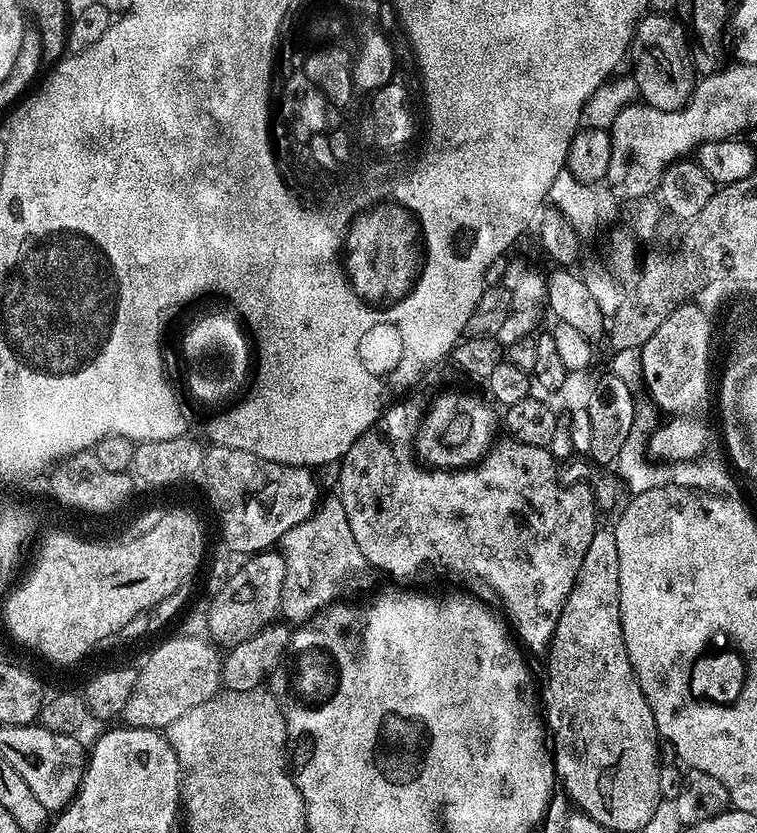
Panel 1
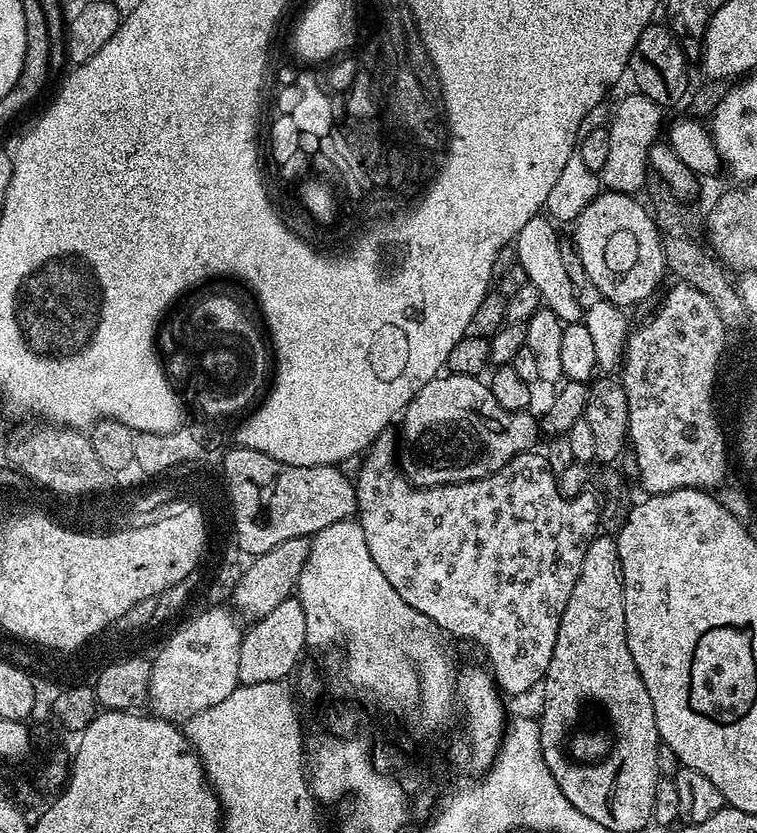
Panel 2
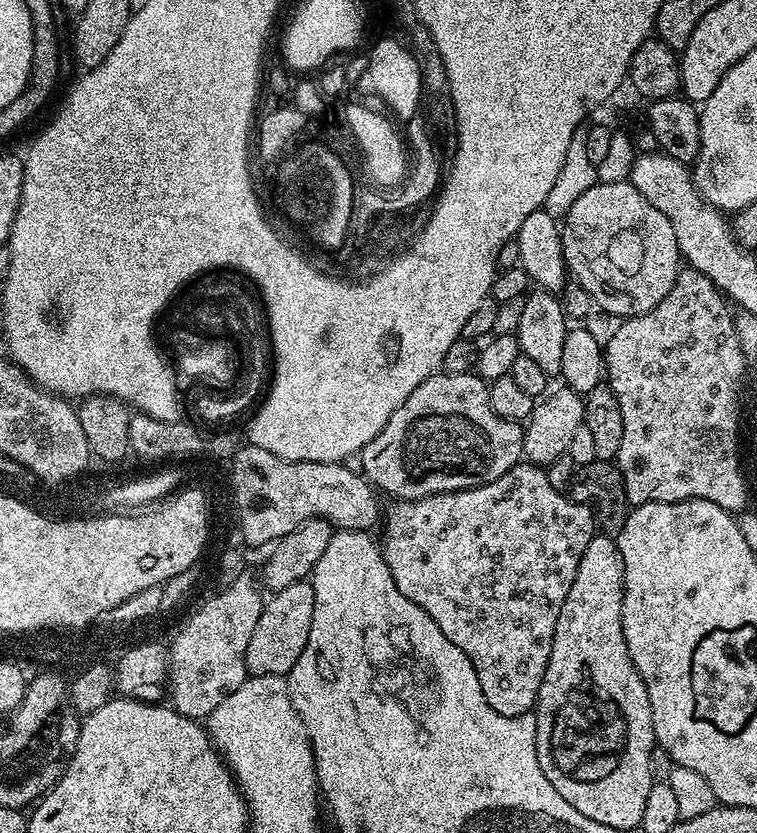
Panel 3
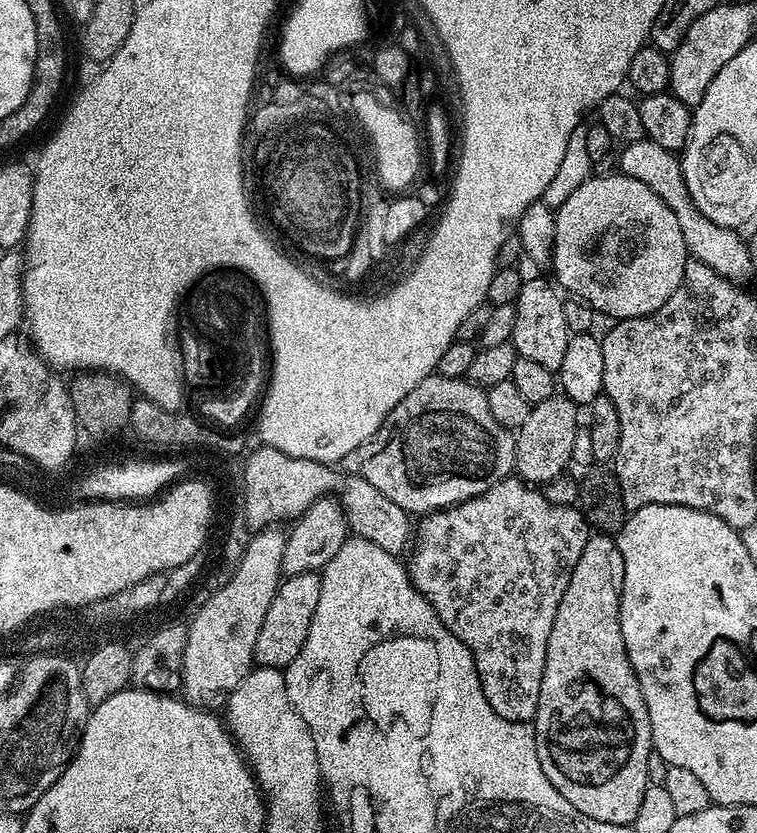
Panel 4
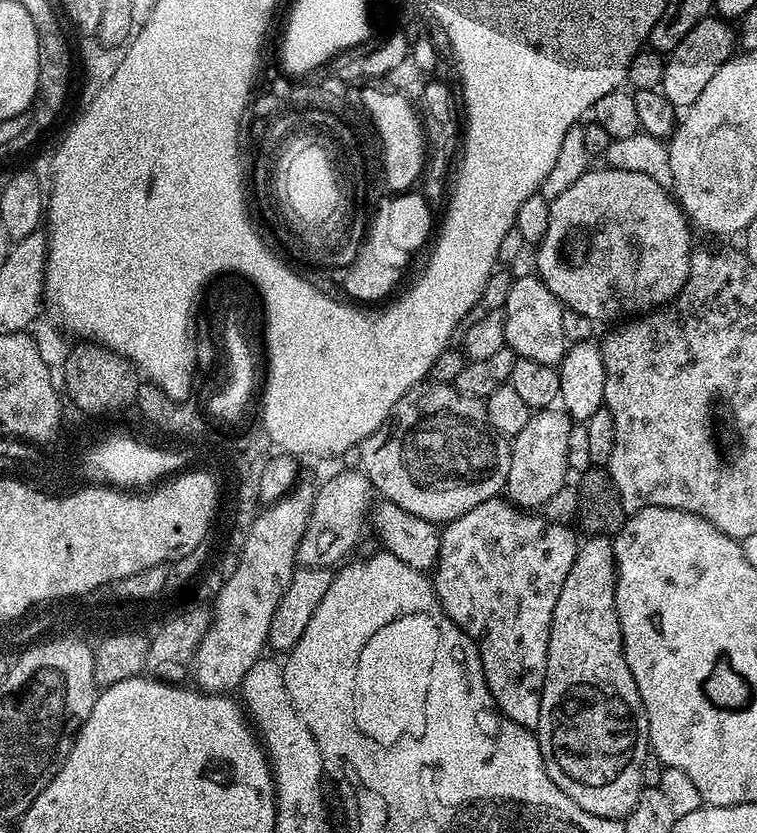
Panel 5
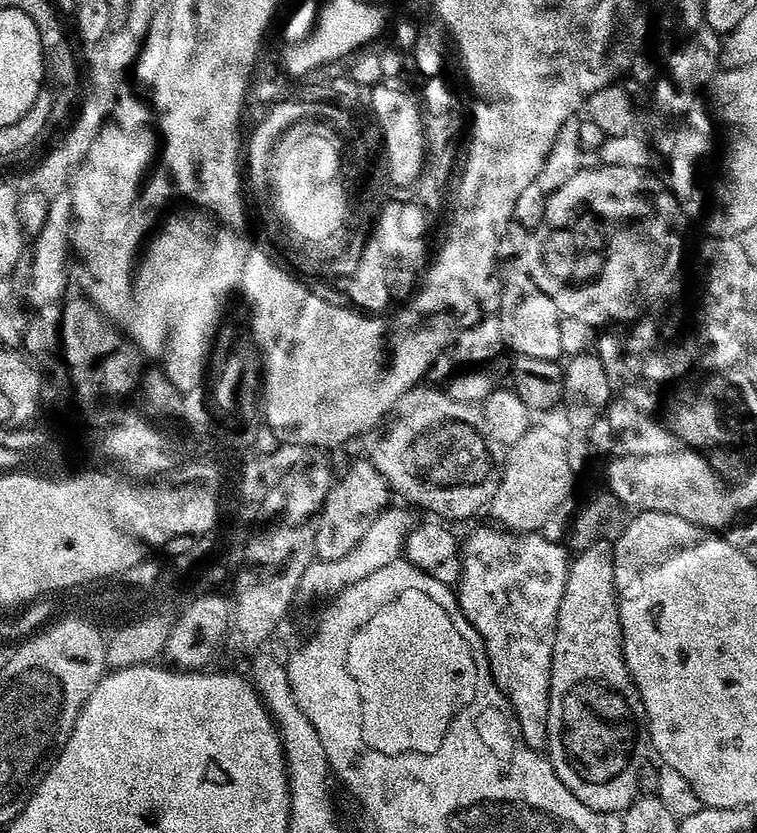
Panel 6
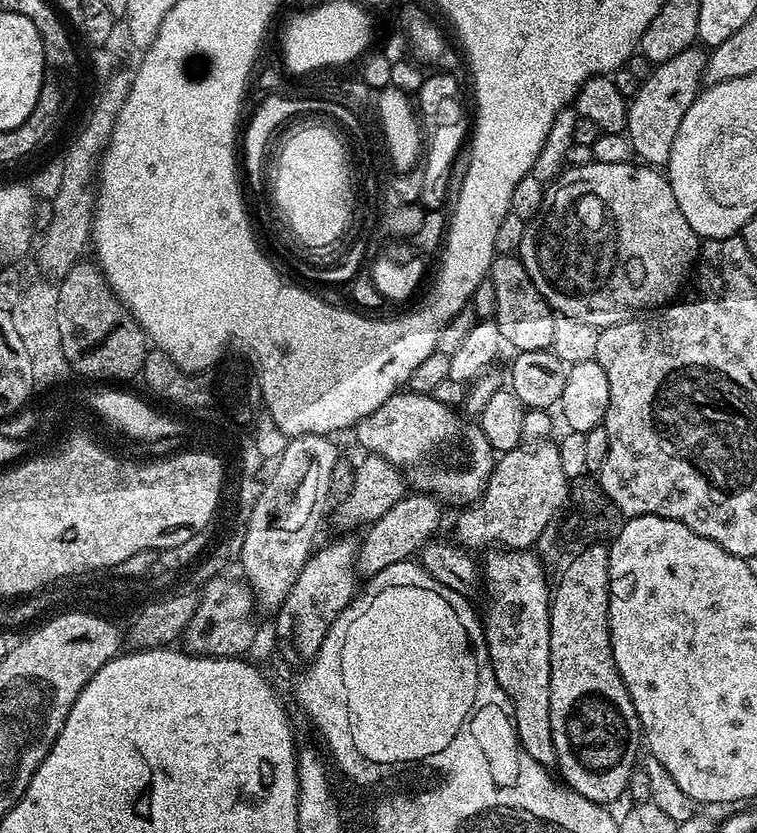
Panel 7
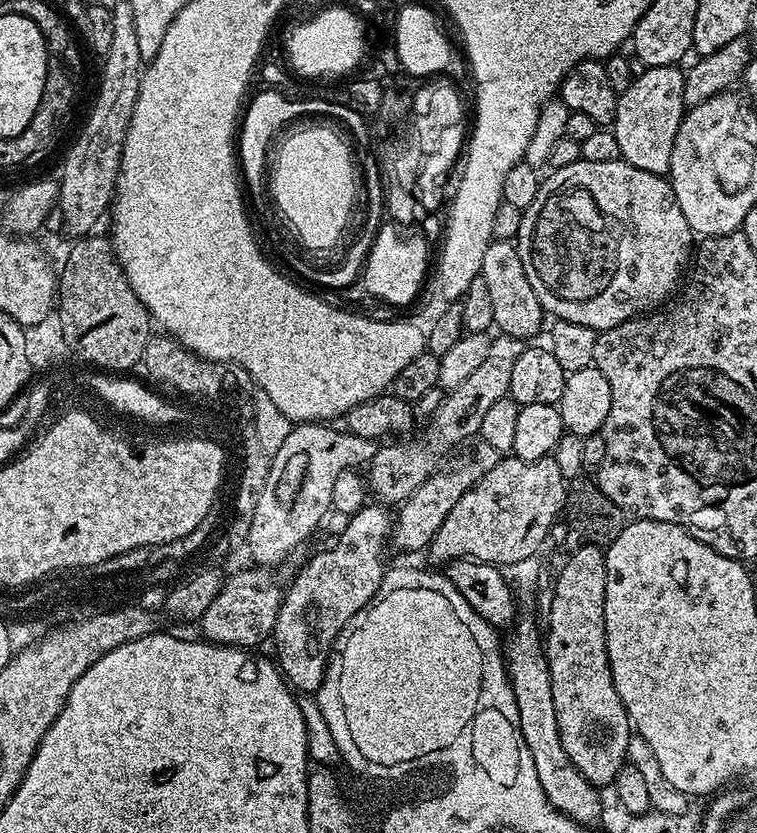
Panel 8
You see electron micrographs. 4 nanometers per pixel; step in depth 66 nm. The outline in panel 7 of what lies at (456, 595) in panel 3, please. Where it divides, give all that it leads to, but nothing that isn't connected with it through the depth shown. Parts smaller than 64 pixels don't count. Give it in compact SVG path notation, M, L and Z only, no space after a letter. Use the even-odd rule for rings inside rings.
M497 547L482 556L482 584L488 588L488 605L482 608L484 637L488 647L488 657L498 678L498 686L506 690L512 703L512 717L518 730L518 742L534 762L551 769L556 762L554 754L554 734L550 734L550 580L544 573L544 564L532 550Z

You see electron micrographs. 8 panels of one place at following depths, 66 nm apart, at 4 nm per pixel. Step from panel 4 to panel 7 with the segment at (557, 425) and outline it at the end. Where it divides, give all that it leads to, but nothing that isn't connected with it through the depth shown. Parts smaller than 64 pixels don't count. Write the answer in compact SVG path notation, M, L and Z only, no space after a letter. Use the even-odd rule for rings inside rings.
M540 442L535 446L510 449L493 463L488 484L479 500L461 511L464 513L456 520L455 539L469 550L484 550L489 546L531 549L532 543L555 518L556 511L565 507L569 483L558 458L558 443Z

